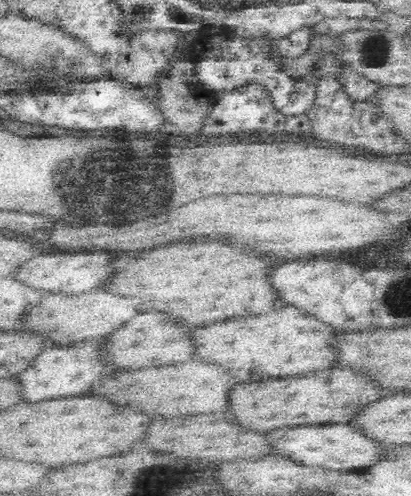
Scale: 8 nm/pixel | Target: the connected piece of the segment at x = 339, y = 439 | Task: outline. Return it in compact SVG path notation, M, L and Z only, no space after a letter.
M330 424L330 426L296 426L276 432L268 432L268 440L274 446L276 454L290 456L292 460L306 466L323 466L330 470L352 470L372 466L382 460L384 446L366 438L358 428L350 424Z

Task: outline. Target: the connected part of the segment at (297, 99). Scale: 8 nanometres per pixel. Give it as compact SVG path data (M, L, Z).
M302 26L294 32L290 32L284 38L267 40L269 36L239 36L227 29L218 29L210 36L202 36L198 42L194 42L192 48L192 62L196 68L196 76L201 85L209 91L233 91L235 88L248 84L260 84L266 87L273 100L276 109L286 116L294 116L307 113L316 100L316 90L306 86L290 86L288 77L278 70L278 63L270 59L270 50L273 50L271 58L296 58L302 56L308 49L311 40L315 37L312 26Z

